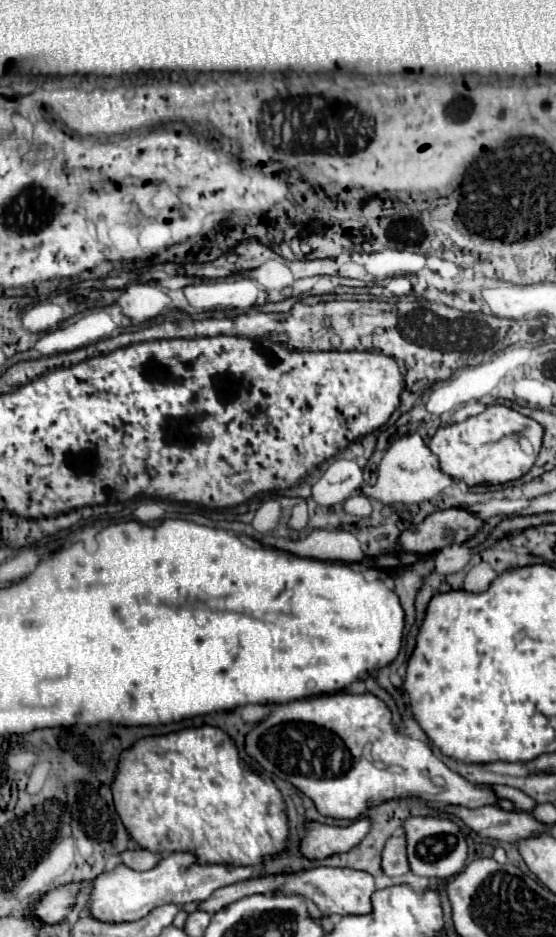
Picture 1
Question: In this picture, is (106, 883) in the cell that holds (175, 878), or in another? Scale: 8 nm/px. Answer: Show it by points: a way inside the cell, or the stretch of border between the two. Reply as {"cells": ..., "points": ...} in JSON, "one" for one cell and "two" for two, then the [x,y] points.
{"cells":"one","points":[[162,883]]}

